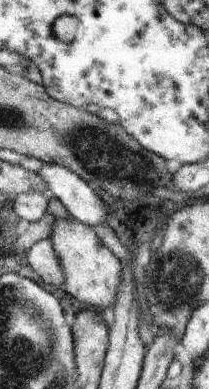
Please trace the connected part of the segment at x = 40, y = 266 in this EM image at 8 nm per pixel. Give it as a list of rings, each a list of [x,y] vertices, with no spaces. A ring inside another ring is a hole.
[[[47,239],[36,242],[27,252],[26,257],[37,276],[47,284],[62,286],[64,274],[59,264],[54,246]]]

